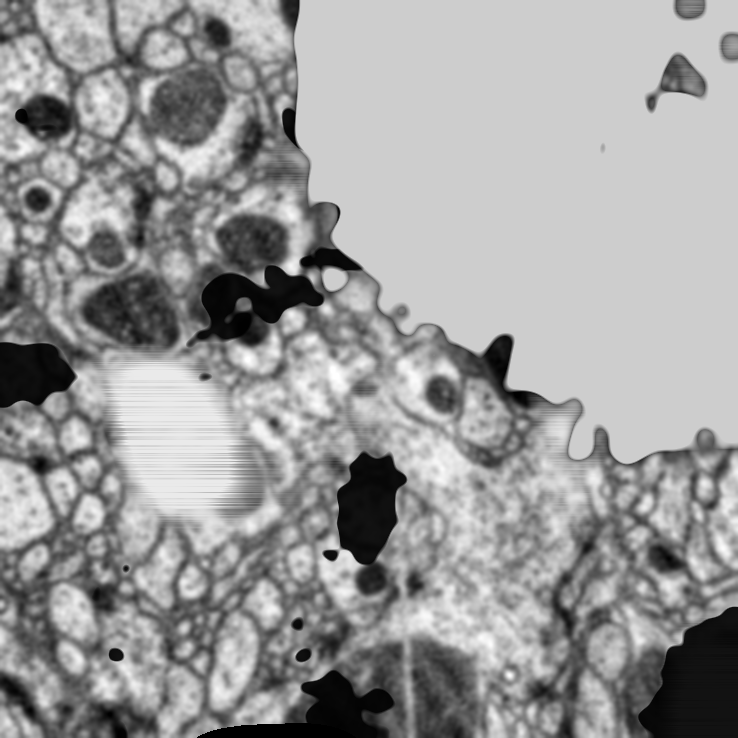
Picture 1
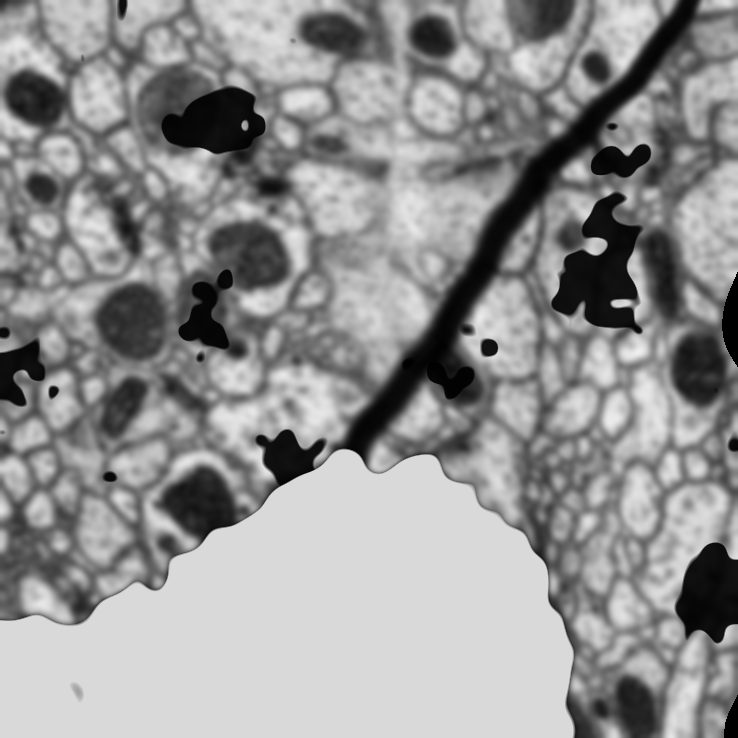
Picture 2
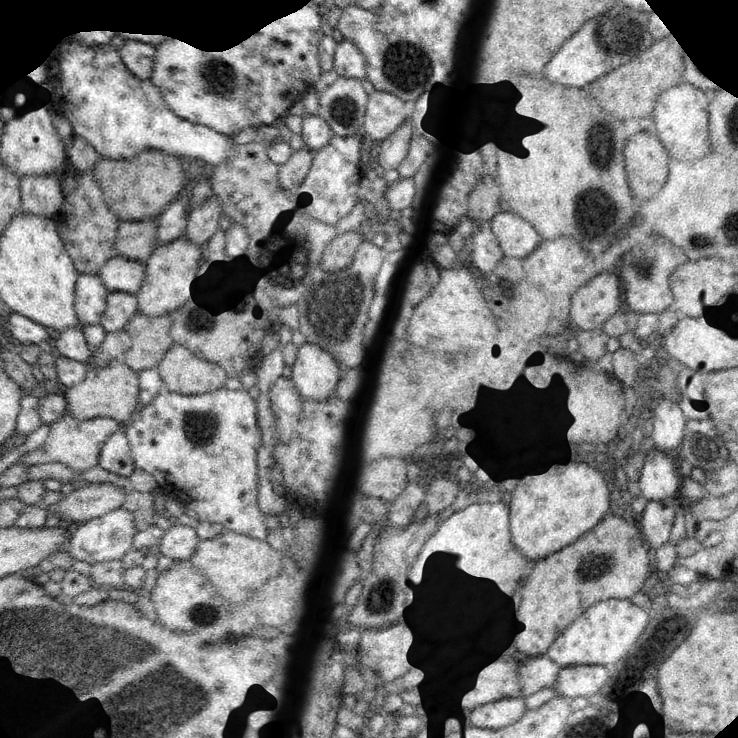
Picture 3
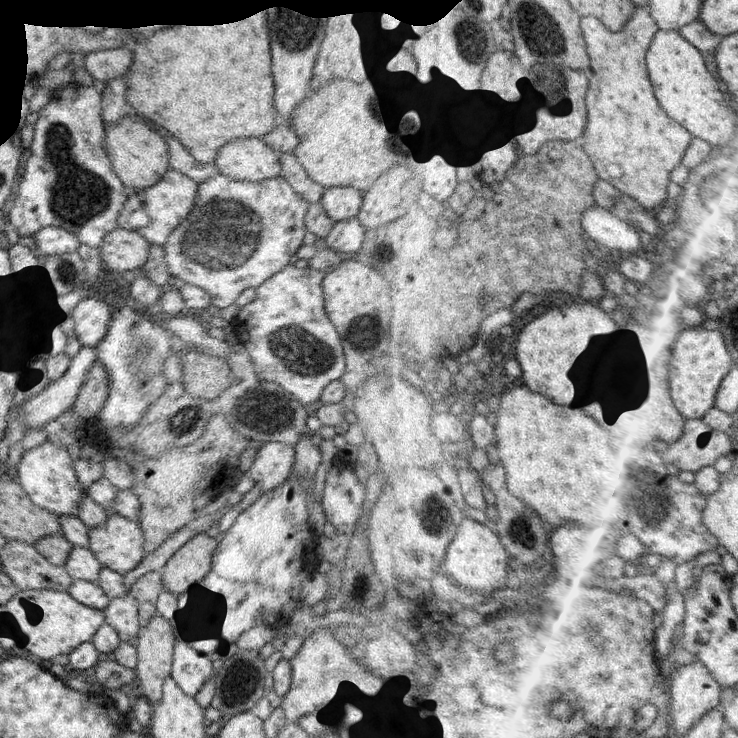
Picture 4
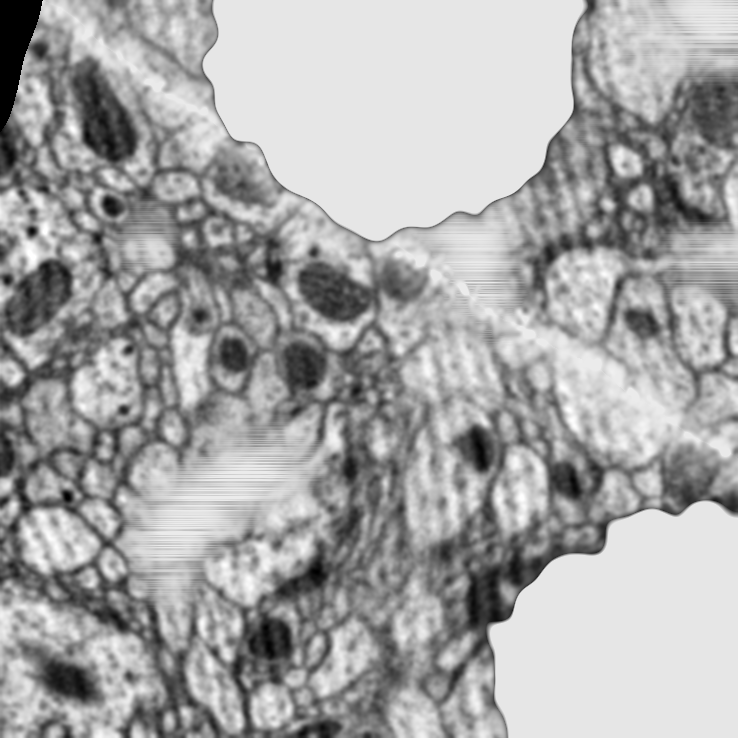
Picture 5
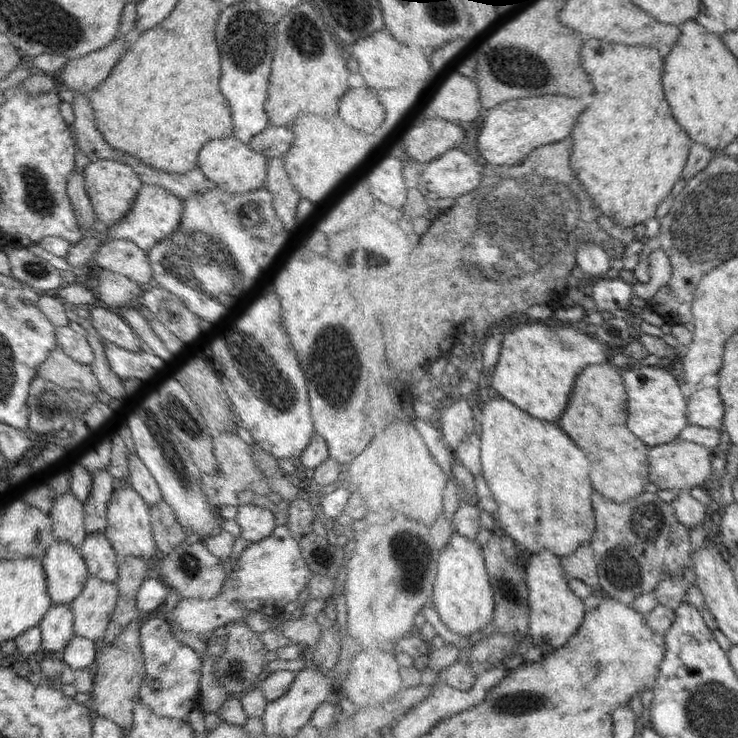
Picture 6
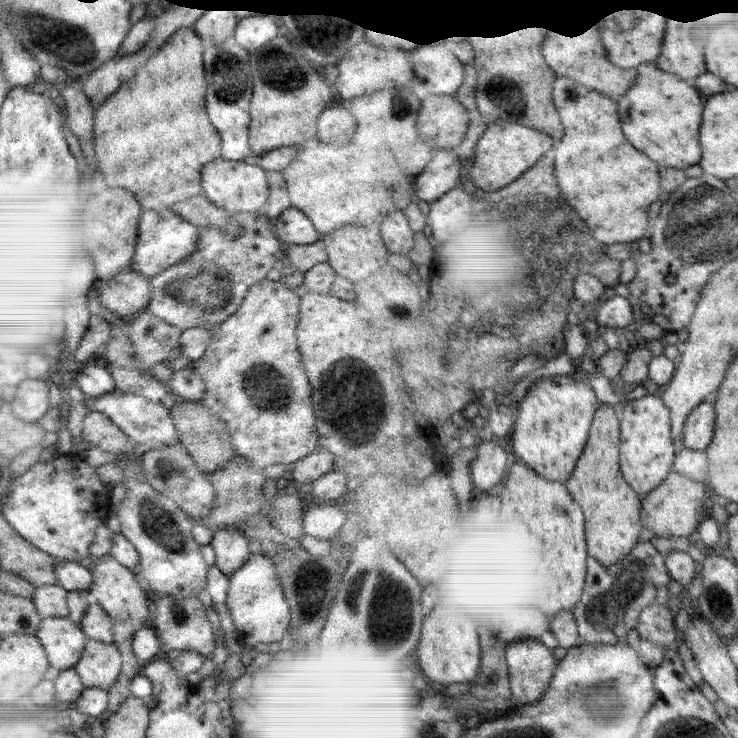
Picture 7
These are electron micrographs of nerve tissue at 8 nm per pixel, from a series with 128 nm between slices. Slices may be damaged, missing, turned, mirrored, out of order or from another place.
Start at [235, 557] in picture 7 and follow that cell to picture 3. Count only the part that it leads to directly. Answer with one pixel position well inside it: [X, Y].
[315, 374]

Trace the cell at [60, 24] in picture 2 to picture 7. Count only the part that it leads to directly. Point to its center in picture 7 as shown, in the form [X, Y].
[108, 224]

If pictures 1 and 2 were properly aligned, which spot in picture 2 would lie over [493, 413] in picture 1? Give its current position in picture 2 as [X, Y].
[426, 404]

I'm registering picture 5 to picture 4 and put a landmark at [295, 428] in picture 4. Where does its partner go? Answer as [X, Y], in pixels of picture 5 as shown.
[326, 381]

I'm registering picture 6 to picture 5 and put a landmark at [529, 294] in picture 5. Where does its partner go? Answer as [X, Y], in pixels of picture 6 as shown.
[480, 358]

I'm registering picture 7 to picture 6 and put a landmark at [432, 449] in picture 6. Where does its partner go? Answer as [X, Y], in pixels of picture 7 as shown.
[453, 491]

